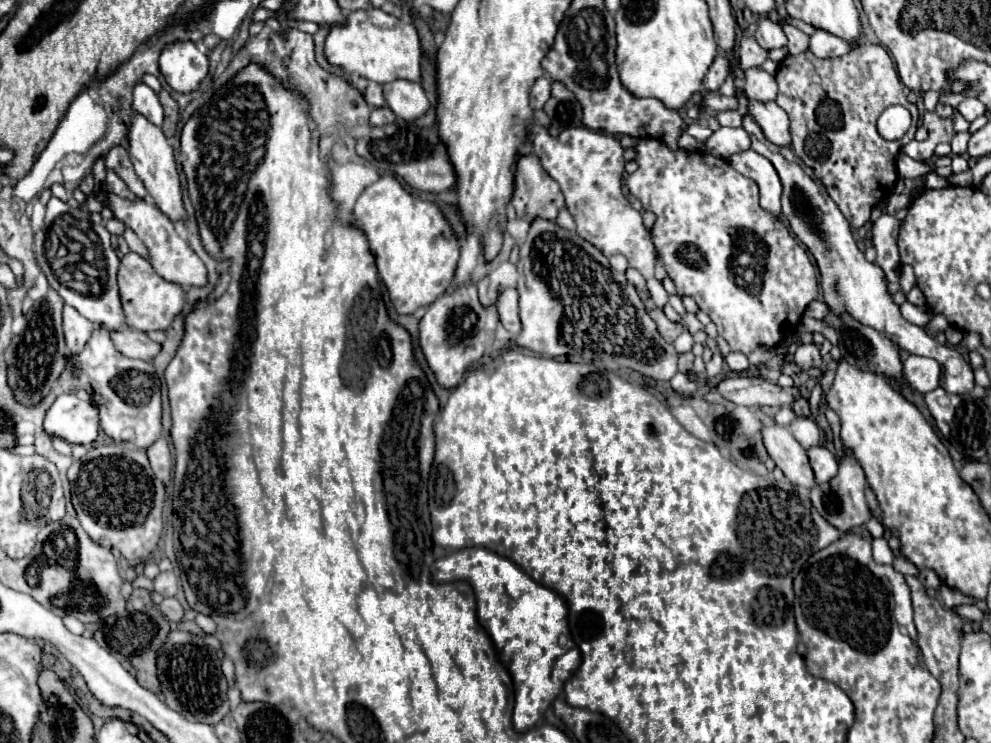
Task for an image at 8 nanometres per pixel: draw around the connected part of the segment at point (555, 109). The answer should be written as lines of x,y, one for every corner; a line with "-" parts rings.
552,82
552,106
544,106
544,112
550,118
550,124
558,130
582,126
582,108
574,92
570,92
562,82

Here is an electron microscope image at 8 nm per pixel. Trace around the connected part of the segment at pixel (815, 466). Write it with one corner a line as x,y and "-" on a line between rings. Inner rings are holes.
812,446
808,450
808,458
810,458
810,466
814,470
818,484
824,484
836,476
838,460
826,446

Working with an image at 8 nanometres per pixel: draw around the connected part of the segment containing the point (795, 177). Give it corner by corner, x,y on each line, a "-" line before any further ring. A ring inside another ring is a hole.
744,116
744,130
752,138
752,148
768,158
784,186
782,192
782,214
790,222
792,232
806,244
806,248
816,258
820,278
822,278
822,292
824,302
830,310
830,314
840,316
848,312
854,320
858,320
864,326
870,326
878,330
884,338
894,342
898,348
916,354
916,356
928,356
934,358
942,366
942,378
940,386
948,394
966,394
974,388
974,370
964,360
964,356
954,350
948,344
938,344
924,328
910,324
902,318
900,306
892,300
892,294
888,292
888,282
882,272
882,268
876,262
868,262
864,258
864,252
856,246
856,240
852,236
852,228
844,214
836,208
834,200
828,196
824,184
814,176
814,172
792,152
792,148
780,148
772,142
768,142
760,130
760,126
750,118

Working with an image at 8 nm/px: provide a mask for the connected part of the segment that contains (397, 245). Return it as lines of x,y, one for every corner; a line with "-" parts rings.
386,174
360,194
354,206
354,222
360,222
366,234
378,274
400,314
414,314
446,292
458,266
460,244
440,206
412,196
396,176

